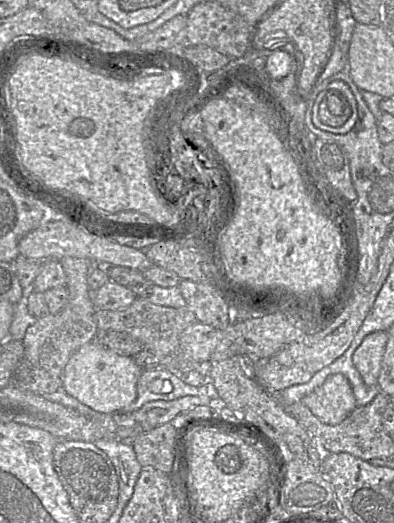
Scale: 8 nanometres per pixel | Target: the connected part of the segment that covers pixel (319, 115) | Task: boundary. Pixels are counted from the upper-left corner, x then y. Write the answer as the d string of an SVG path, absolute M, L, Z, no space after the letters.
M329 82L314 100L312 121L324 131L348 133L357 120L357 104L347 83Z

